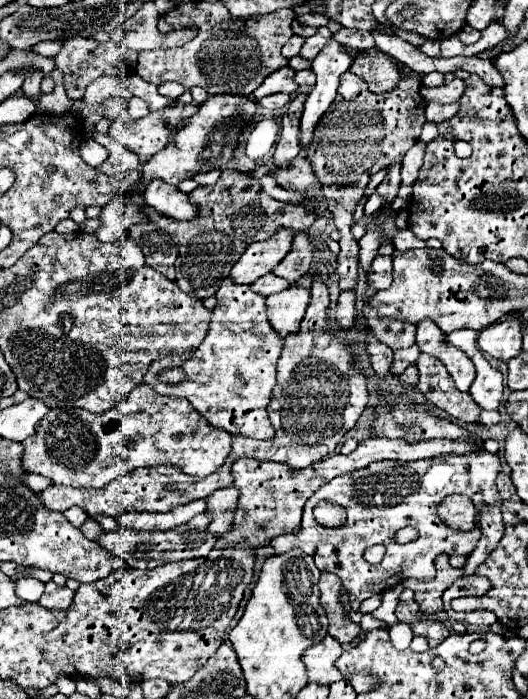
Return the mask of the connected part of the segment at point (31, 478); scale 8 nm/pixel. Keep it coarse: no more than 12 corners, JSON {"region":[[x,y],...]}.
{"region":[[28,473],[28,483],[34,493],[48,489],[54,485],[48,477],[32,475]]}

